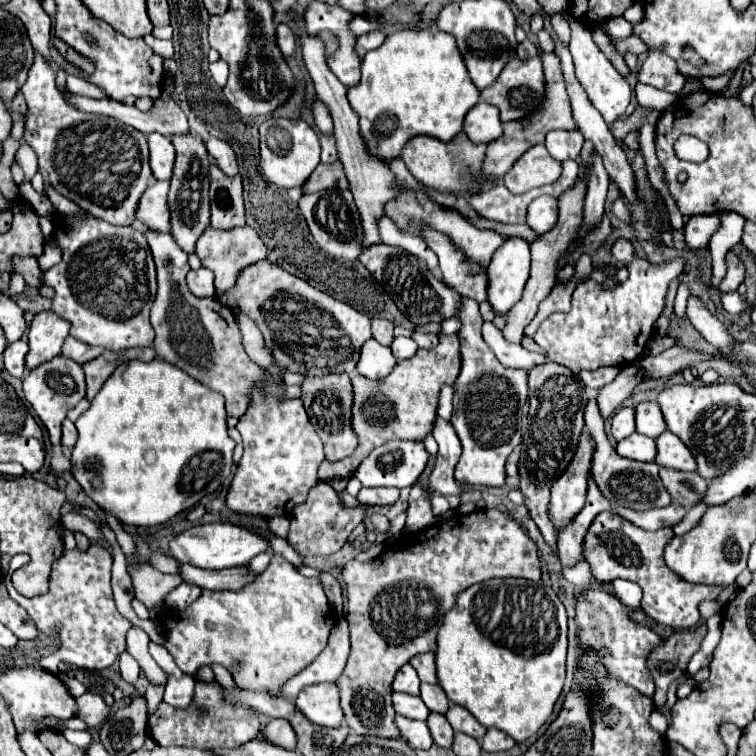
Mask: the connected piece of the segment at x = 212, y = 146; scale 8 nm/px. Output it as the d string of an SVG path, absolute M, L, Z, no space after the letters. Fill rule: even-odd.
M210 139L206 143L206 149L212 157L212 161L220 167L222 173L226 173L228 177L236 177L238 175L238 163L236 163L236 155L232 151L232 147L226 141L220 139Z

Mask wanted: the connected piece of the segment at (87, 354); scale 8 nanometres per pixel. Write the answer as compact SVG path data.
M66 337L64 347L62 347L62 355L64 355L64 357L72 357L72 359L78 361L80 365L84 365L86 361L92 361L92 359L96 359L98 355L102 355L102 351L96 349L96 347L84 345L84 343L76 341L74 337Z

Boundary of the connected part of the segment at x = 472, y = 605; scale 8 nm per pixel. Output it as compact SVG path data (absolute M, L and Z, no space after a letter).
M512 577L470 585L456 595L456 603L444 615L438 631L438 683L452 703L466 707L486 729L496 727L522 743L550 719L558 697L562 695L566 679L566 631L566 609L548 585Z

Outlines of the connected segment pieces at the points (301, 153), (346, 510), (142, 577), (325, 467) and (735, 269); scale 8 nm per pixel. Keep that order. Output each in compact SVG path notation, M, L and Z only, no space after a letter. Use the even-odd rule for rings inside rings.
M266 119L260 125L260 167L266 181L278 187L300 187L320 163L320 141L314 129L302 119Z
M318 483L316 487L312 487L308 501L294 509L292 519L290 519L288 543L300 555L332 555L346 543L346 535L372 511L374 509L368 505L346 507L346 503L328 483Z
M130 563L128 573L132 575L132 583L136 589L136 599L140 599L146 607L154 607L156 603L164 601L166 593L180 585L178 575L166 575L156 571L148 563Z
M440 333L440 343L434 349L418 349L418 353L406 361L398 361L394 371L384 377L384 381L368 381L356 371L352 373L354 385L354 417L352 427L360 437L356 451L336 463L324 461L318 469L320 481L330 481L334 477L352 477L356 467L370 455L372 449L382 445L388 439L424 439L434 425L438 395L442 385L454 385L460 375L462 355L460 355L460 337Z
M730 251L726 254L726 263L728 263L728 271L726 271L726 277L724 277L722 285L720 285L720 291L722 293L732 293L732 291L737 290L745 279L745 266Z

